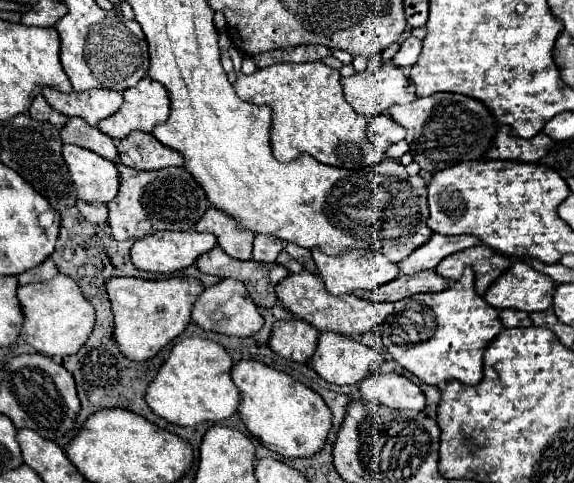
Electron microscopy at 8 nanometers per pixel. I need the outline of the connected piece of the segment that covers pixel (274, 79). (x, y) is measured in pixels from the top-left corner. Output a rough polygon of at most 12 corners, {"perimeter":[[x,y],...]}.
{"perimeter":[[323,62],[237,74],[273,110],[279,162],[373,166],[365,118]]}

